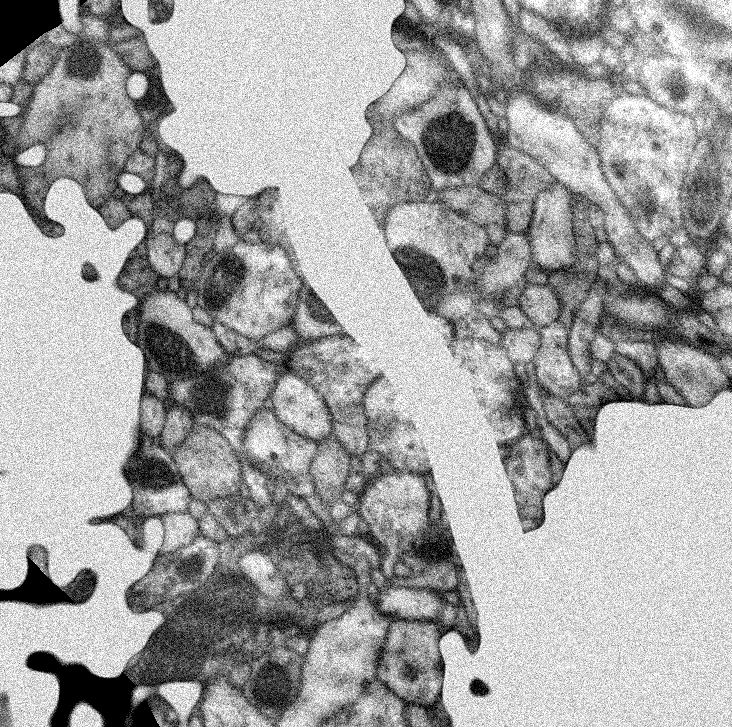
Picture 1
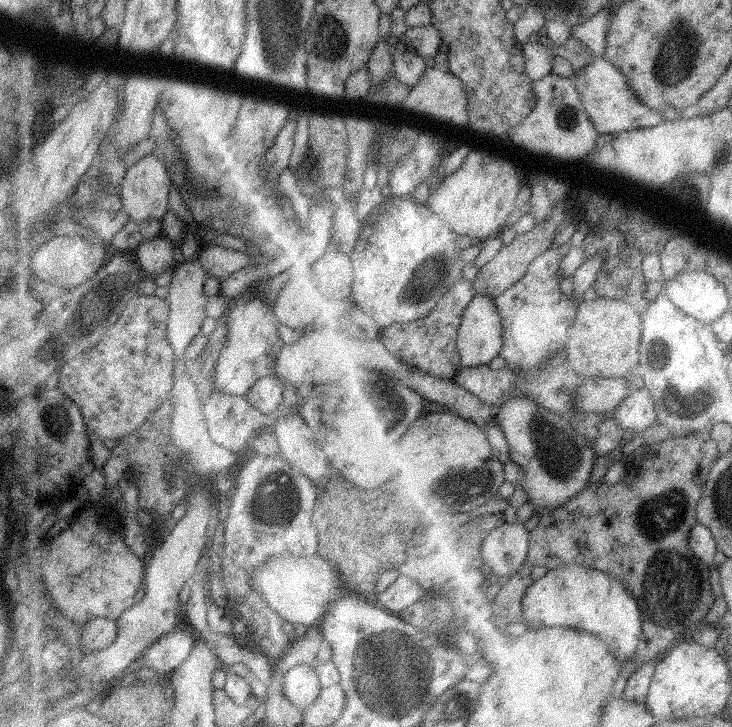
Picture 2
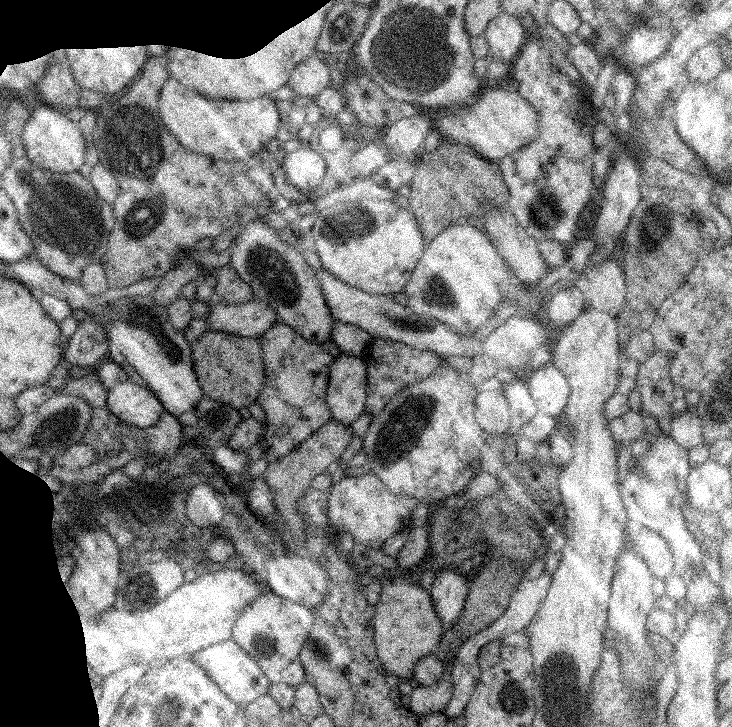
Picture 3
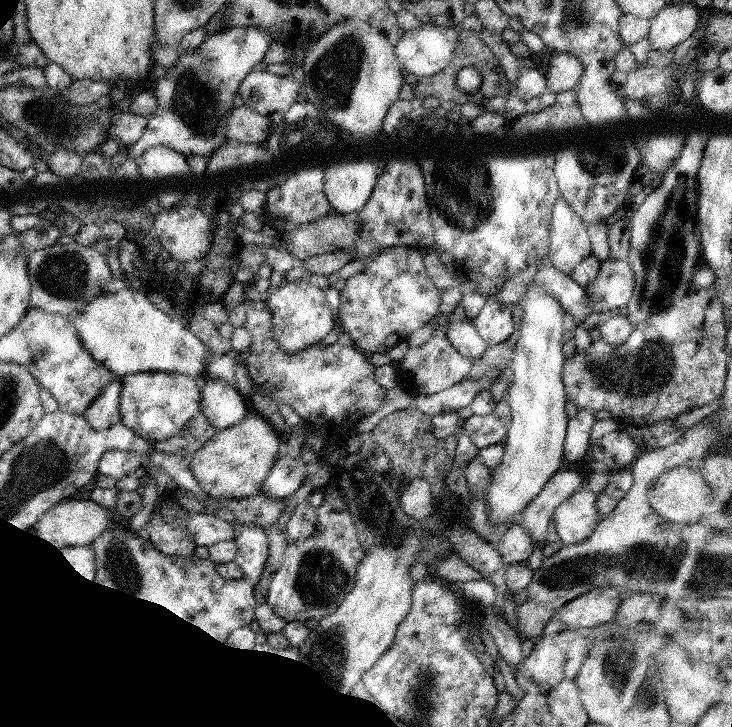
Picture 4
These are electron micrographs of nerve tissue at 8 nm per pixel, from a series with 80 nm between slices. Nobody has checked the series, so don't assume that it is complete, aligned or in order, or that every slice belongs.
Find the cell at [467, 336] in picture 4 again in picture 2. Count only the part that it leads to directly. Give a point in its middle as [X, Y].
[337, 272]

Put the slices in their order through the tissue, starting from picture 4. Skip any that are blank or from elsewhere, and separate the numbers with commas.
4, 1, 2, 3

